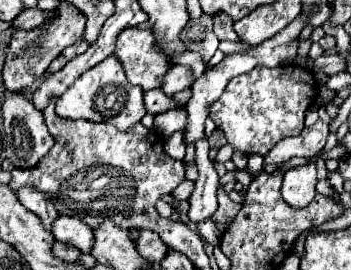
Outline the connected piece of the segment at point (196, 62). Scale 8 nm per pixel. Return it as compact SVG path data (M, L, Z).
M173 53L173 55L171 55L171 61L173 61L175 65L187 65L187 67L193 67L195 79L197 79L197 75L201 75L201 71L207 69L207 65L203 63L203 59L201 59L199 53L177 53L177 55Z

